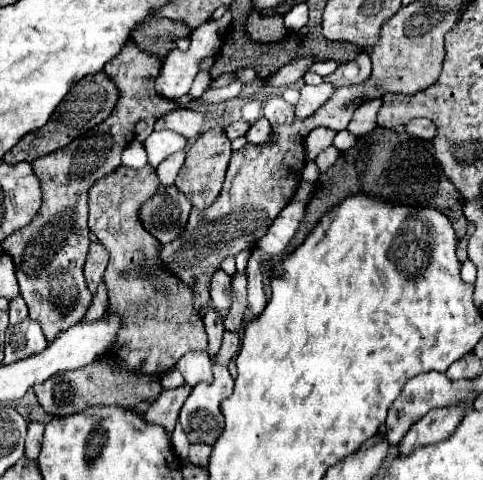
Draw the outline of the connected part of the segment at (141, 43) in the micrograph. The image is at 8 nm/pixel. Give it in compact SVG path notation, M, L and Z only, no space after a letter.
M153 16L147 20L145 26L141 26L141 30L139 28L135 30L133 38L141 50L145 50L147 54L151 54L159 60L165 60L167 54L173 48L177 48L175 42L179 38L189 38L191 32L193 30L185 22Z

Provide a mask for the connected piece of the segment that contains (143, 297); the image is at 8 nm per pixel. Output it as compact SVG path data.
M119 166L89 190L89 230L111 254L103 278L109 294L105 316L117 314L121 318L119 334L105 356L121 360L135 374L149 374L153 378L173 370L185 352L207 348L207 334L201 312L195 310L193 290L173 274L165 274L159 260L161 244L139 220L139 208L157 188L159 178L151 166L141 170Z

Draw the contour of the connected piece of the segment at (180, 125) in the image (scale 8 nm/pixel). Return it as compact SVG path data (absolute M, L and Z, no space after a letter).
M177 110L157 120L155 130L173 130L185 138L197 138L201 134L201 120L203 116L195 110Z

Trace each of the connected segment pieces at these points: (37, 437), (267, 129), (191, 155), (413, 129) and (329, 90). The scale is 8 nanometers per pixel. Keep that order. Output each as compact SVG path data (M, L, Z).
M31 422L29 424L29 432L27 432L27 442L25 442L25 458L29 460L37 460L37 454L39 454L39 448L41 448L41 438L43 438L43 430L45 430L45 424L41 422Z
M259 118L251 128L249 128L249 132L245 134L245 138L249 140L249 142L253 142L253 144L263 144L263 142L267 142L269 138L271 138L273 134L271 134L271 124L265 120L265 118Z
M213 128L213 130L203 132L193 144L187 146L187 158L185 158L183 168L179 170L175 186L191 200L195 208L211 206L223 188L229 158L231 158L231 140L225 136L225 130Z
M413 118L411 122L405 124L405 130L417 138L423 138L423 140L431 140L437 134L435 124L427 118Z
M323 82L319 86L303 86L301 88L301 98L295 106L297 118L311 116L321 104L325 104L329 100L331 94L333 94L333 86L329 82Z

